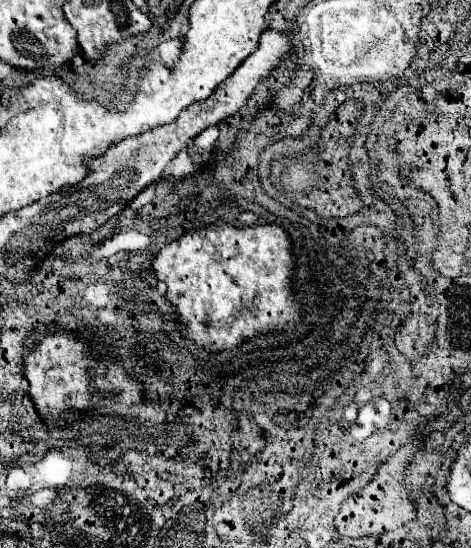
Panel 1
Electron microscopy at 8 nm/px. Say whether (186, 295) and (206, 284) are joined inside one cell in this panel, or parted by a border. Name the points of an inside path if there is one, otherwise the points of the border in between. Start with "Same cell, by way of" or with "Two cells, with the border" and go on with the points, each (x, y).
Same cell, by way of (200, 294)

